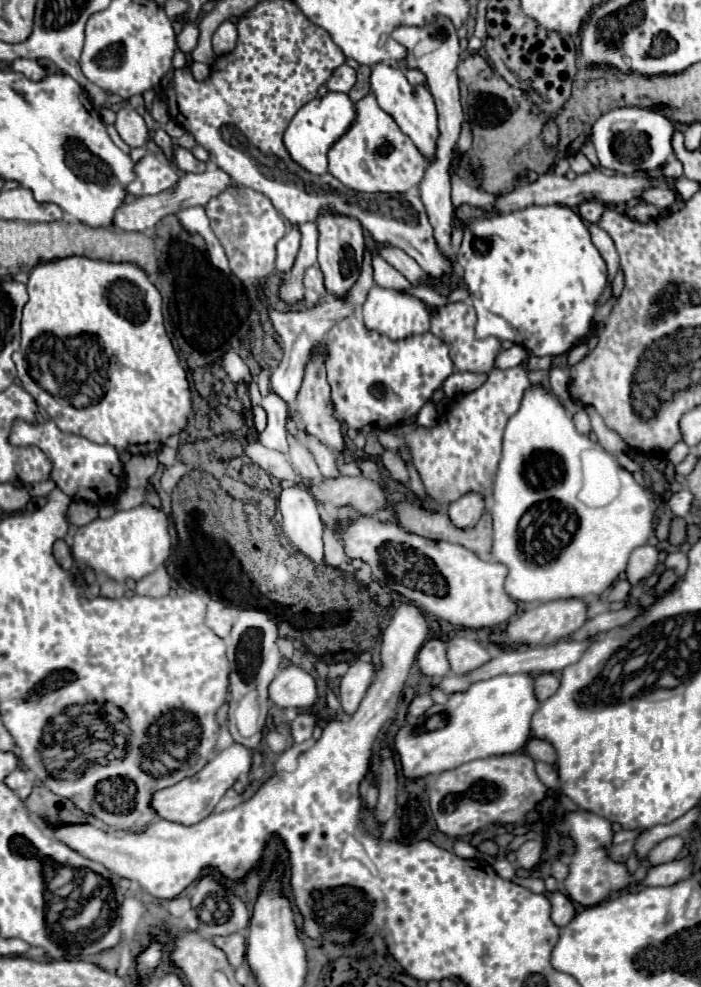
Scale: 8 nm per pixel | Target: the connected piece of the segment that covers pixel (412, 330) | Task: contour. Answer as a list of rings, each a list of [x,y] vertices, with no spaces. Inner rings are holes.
[[[373,285],[369,295],[367,295],[367,301],[363,305],[363,317],[365,317],[367,329],[379,331],[379,333],[387,335],[389,339],[403,339],[403,337],[409,337],[409,335],[427,333],[431,311],[429,311],[425,301],[421,301],[421,299],[417,299],[417,297],[405,293],[405,291],[385,289],[385,287]]]

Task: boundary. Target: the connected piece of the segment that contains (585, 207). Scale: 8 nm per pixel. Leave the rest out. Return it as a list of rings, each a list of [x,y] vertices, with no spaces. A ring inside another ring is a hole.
[[[585,201],[583,205],[579,205],[579,215],[587,223],[597,223],[601,219],[603,211],[605,211],[605,207],[599,201]]]

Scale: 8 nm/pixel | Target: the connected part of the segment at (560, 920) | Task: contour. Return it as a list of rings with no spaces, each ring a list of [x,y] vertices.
[[[555,891],[555,895],[551,897],[551,919],[557,927],[565,927],[575,915],[575,905],[573,901],[563,895],[561,891]]]

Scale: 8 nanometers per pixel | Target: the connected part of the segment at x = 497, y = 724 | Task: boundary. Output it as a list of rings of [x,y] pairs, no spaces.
[[[497,675],[487,681],[471,685],[467,693],[453,693],[447,703],[433,705],[425,719],[439,715],[443,727],[423,731],[421,725],[405,725],[395,739],[395,751],[401,757],[405,777],[423,777],[429,773],[441,773],[443,769],[455,769],[455,765],[493,757],[503,753],[521,751],[531,735],[531,717],[539,707],[535,697],[535,679],[531,675]]]

